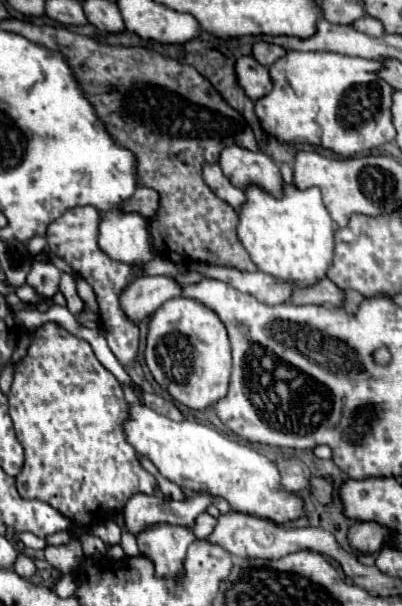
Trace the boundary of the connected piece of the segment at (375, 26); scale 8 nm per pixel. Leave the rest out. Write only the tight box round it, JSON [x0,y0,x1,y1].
[352,17,386,37]

